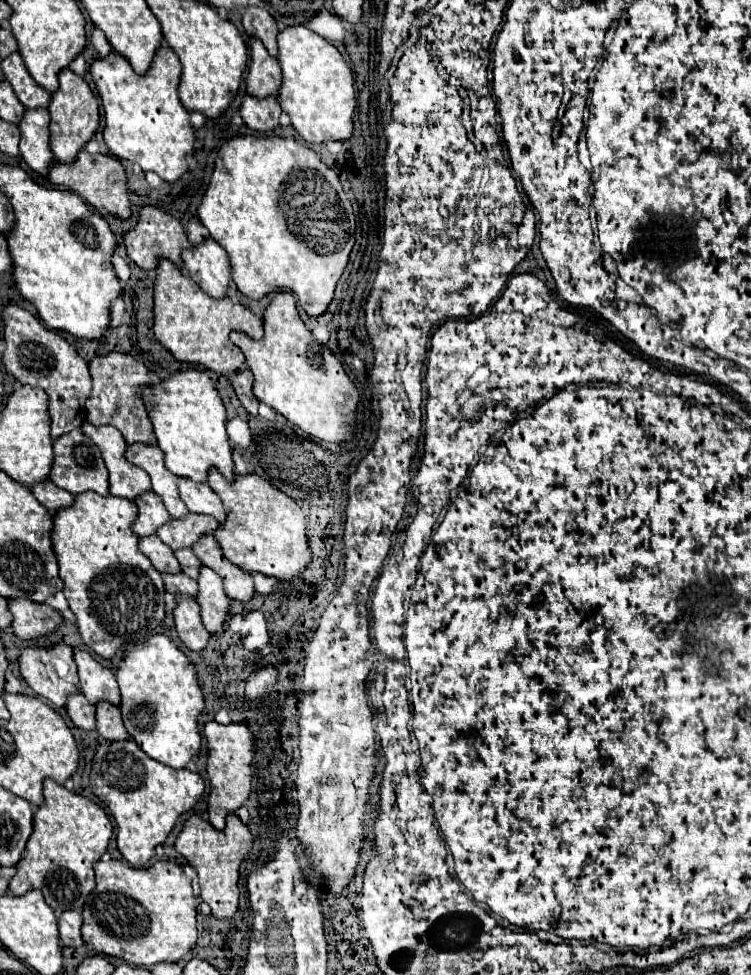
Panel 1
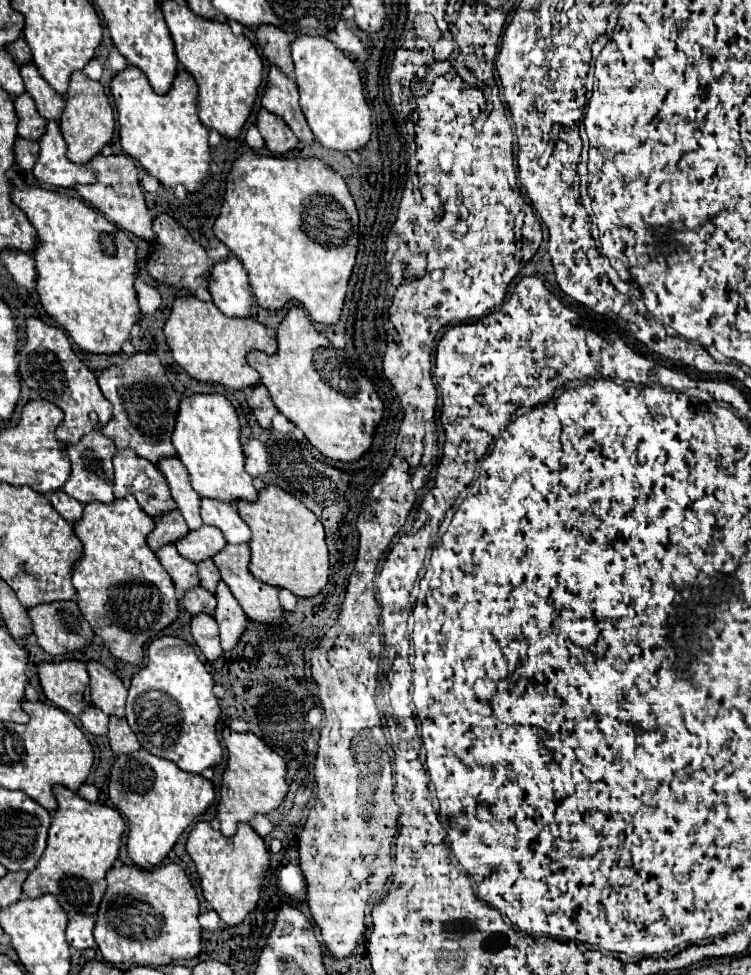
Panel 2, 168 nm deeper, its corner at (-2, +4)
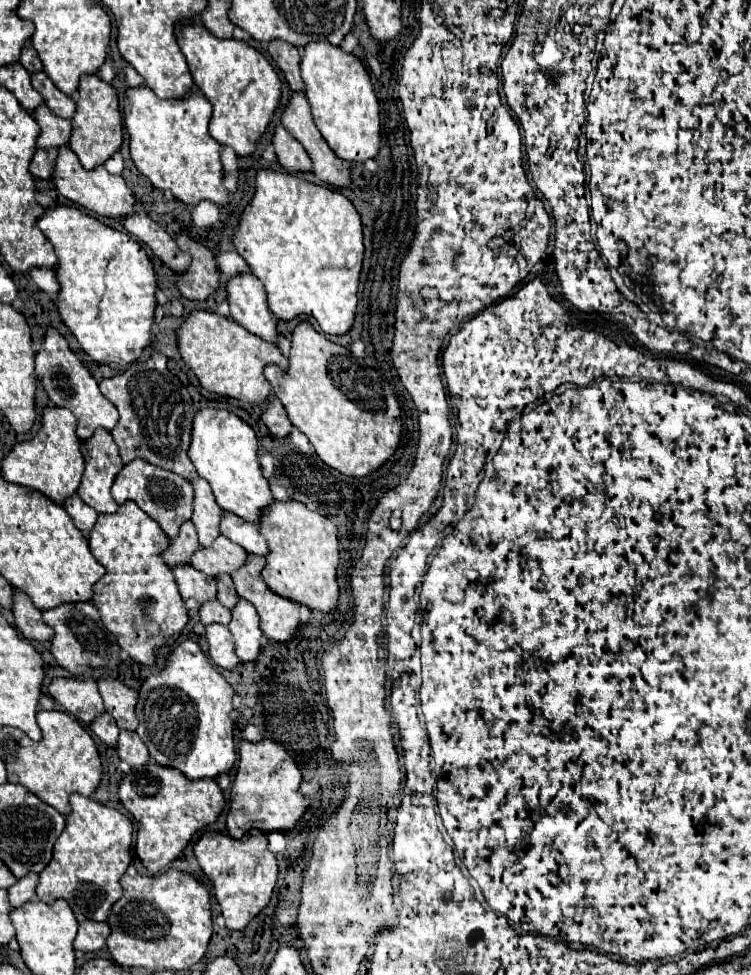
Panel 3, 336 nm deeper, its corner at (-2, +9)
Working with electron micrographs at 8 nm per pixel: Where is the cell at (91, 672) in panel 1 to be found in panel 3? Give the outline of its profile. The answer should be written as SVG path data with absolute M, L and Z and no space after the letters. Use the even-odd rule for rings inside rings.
M100 678L98 690L104 700L106 712L112 714L118 728L136 730L136 726L138 726L138 720L134 716L136 690L128 688L126 684L122 684L120 680L114 680L114 678Z

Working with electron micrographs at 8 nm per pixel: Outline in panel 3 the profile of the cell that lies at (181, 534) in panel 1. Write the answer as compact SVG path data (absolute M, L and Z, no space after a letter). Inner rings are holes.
M218 536L210 544L210 548L200 548L190 556L190 564L212 578L222 572L226 574L234 572L236 568L242 566L244 560L246 560L244 548L232 544L226 536Z

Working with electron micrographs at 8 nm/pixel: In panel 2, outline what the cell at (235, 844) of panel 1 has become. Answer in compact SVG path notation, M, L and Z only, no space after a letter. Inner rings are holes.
M200 821L190 833L186 849L200 875L204 899L216 909L226 925L240 925L244 917L256 909L260 899L260 885L270 867L270 853L262 837L248 823L244 823L238 825L238 833L234 837L226 839L220 831L212 829L210 823Z

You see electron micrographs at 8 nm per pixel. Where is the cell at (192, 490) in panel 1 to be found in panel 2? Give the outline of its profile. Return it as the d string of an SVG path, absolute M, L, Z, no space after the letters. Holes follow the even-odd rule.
M202 499L202 519L206 525L218 527L228 543L250 543L250 529L238 515L236 507L224 505L224 501Z

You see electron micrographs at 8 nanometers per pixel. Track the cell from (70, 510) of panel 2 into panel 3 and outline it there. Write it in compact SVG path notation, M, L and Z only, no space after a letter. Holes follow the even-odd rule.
M76 494L70 496L70 500L64 500L64 510L70 514L70 518L74 520L76 528L82 532L90 532L90 528L96 524L98 512L94 508L90 508L88 504L84 504Z

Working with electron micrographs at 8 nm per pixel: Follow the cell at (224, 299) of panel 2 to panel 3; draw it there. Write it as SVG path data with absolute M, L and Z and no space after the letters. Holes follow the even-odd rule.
M242 272L226 282L230 316L248 332L276 344L276 320L266 304L266 292L262 282L250 274Z

